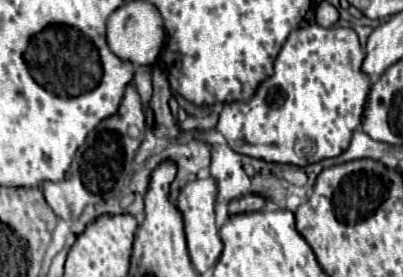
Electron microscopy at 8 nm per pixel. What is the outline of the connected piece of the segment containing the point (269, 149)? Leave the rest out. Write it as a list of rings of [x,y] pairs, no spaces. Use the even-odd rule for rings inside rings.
[[[310,24],[308,28],[298,28],[288,36],[274,62],[274,74],[260,82],[254,96],[246,102],[228,102],[224,104],[216,130],[226,138],[228,146],[234,152],[240,152],[250,158],[278,162],[278,164],[294,164],[306,166],[308,162],[320,162],[326,158],[336,158],[348,150],[352,134],[362,126],[364,108],[368,104],[368,92],[372,88],[370,76],[362,70],[364,48],[360,46],[358,34],[352,28],[344,26],[318,26]],[[298,138],[312,138],[318,146],[316,156],[312,160],[304,160],[294,154],[294,142]]]

